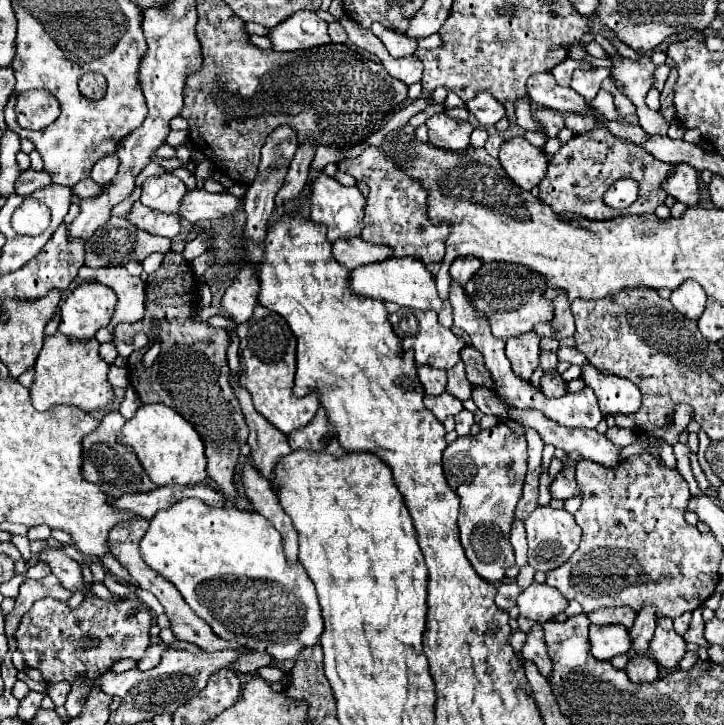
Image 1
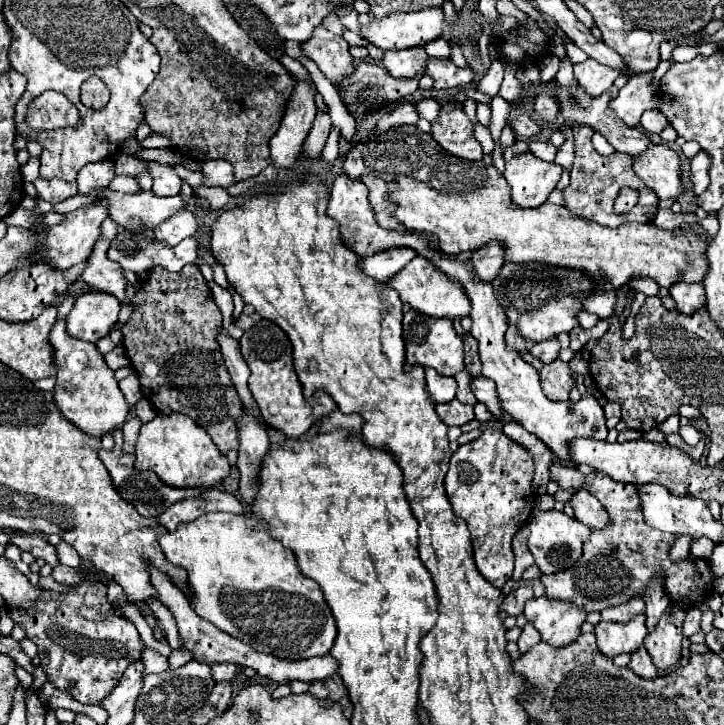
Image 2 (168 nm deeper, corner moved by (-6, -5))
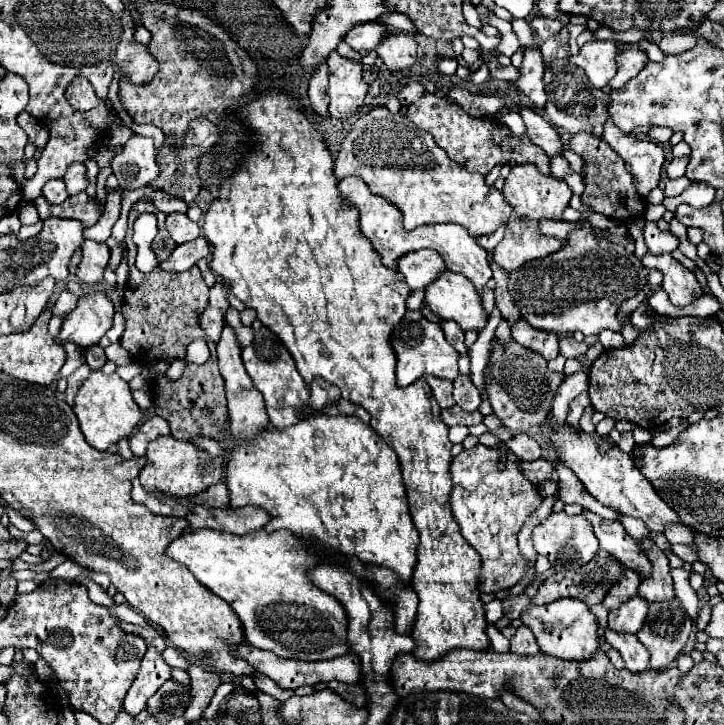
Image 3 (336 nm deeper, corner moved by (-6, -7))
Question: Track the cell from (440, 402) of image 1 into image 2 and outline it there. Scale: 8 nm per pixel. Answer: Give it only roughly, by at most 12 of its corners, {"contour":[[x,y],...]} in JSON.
{"contour":[[458,399],[436,405],[448,427],[460,427],[474,419],[474,407]]}

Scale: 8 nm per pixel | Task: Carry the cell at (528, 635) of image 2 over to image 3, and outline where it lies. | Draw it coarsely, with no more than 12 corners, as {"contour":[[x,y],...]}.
{"contour":[[526,625],[510,639],[512,653],[534,655],[538,643]]}

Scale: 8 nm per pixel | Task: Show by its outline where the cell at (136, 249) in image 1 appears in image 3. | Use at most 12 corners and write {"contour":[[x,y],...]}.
{"contour":[[204,237],[176,245],[160,263],[164,271],[186,271],[210,253]]}

